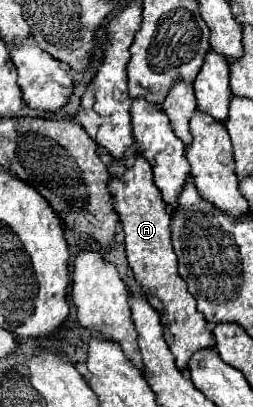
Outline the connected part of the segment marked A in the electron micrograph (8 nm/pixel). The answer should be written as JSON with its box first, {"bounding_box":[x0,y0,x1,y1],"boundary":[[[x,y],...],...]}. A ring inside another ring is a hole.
{"bounding_box":[108,154,214,370],"boundary":[[[134,154],[134,162],[124,170],[122,176],[112,176],[108,182],[108,190],[114,196],[114,210],[120,218],[124,230],[124,246],[128,264],[134,270],[136,280],[142,284],[142,292],[146,294],[152,308],[160,312],[160,322],[164,328],[164,340],[172,350],[176,364],[180,370],[186,370],[192,352],[214,346],[212,334],[206,332],[206,320],[196,310],[196,300],[186,290],[184,280],[178,274],[178,260],[170,244],[170,214],[166,210],[166,202],[160,196],[152,180],[152,168],[142,154]]]}

